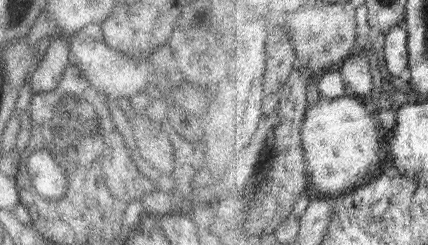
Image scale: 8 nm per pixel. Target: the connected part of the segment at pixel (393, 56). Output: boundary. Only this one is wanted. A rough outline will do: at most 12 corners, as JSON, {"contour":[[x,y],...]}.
{"contour":[[408,30],[386,34],[384,62],[395,77],[409,75]]}

